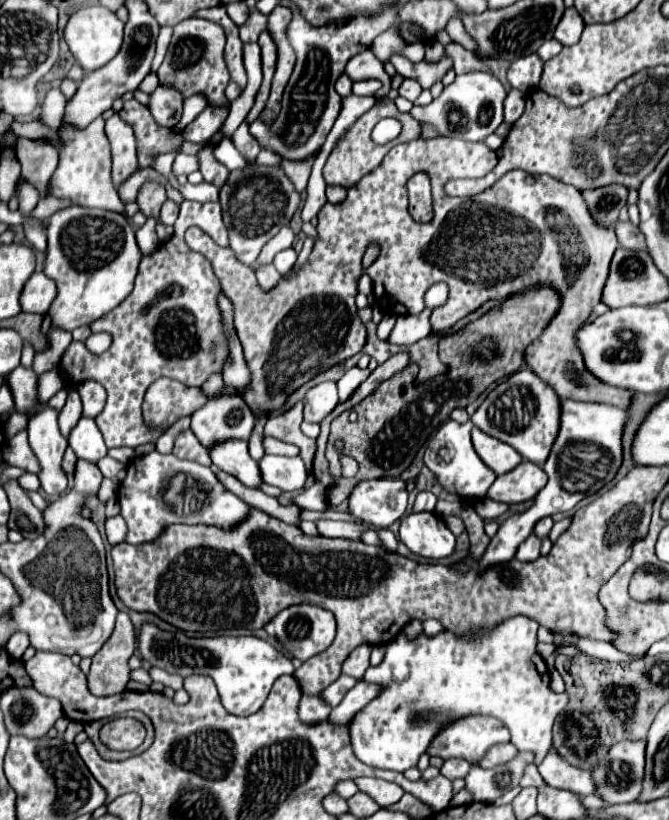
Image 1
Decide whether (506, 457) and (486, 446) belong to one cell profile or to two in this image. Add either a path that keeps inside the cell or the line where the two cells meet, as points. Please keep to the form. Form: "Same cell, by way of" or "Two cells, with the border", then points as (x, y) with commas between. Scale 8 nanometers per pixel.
Same cell, by way of (495, 457)

